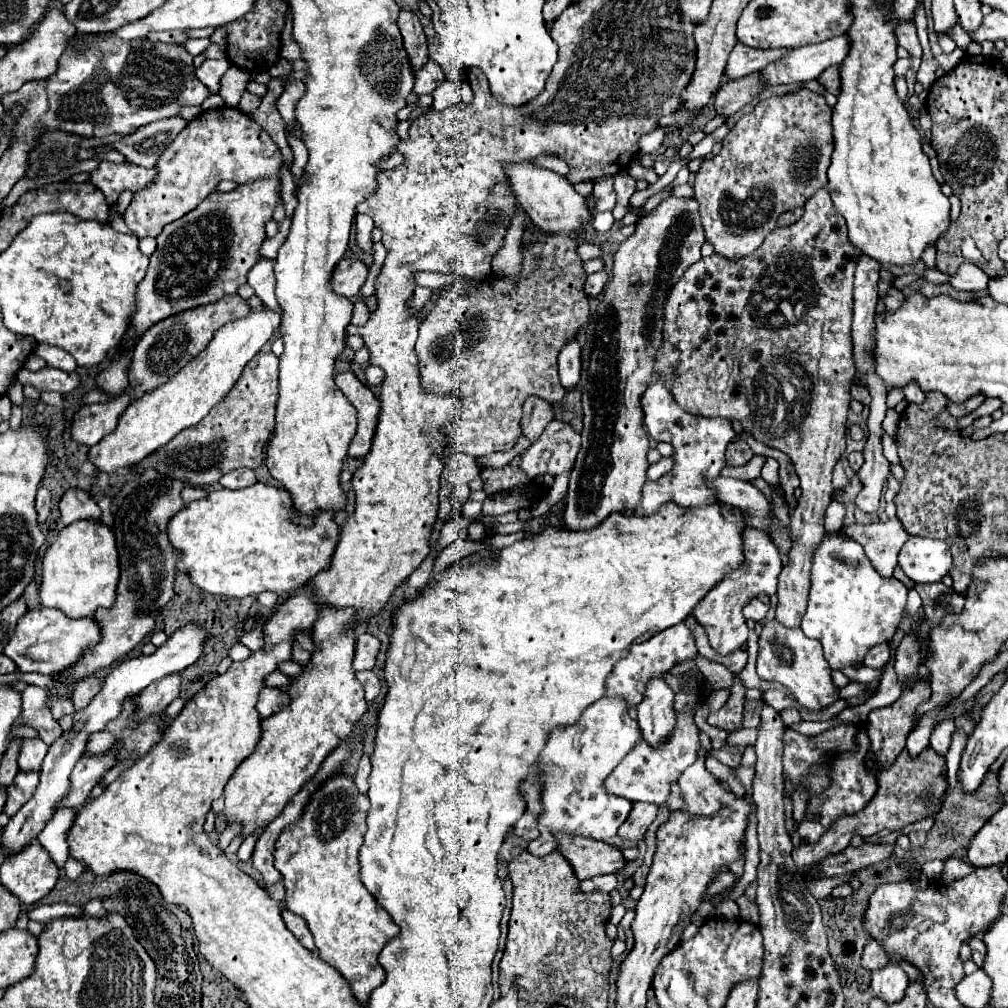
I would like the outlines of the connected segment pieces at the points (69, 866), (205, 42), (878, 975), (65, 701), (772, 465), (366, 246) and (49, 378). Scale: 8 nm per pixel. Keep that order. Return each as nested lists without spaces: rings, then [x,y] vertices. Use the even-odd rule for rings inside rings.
[[[68,856],[66,866],[64,866],[64,874],[66,874],[70,880],[76,880],[76,878],[80,876],[80,872],[82,872],[82,864],[80,864],[76,858]]]
[[[192,38],[192,40],[188,40],[188,42],[184,44],[184,48],[188,48],[192,56],[202,54],[208,46],[210,46],[210,40],[208,40],[208,38]]]
[[[890,962],[888,966],[872,972],[870,986],[876,992],[876,996],[880,996],[888,1004],[894,1004],[894,1002],[900,1002],[900,998],[904,998],[908,984],[910,984],[910,978],[900,968],[900,964]]]
[[[50,696],[48,704],[50,704],[50,712],[52,712],[52,716],[54,716],[56,720],[62,718],[62,716],[66,716],[66,714],[74,714],[74,702],[72,702],[72,698]]]
[[[766,458],[766,464],[762,468],[762,478],[770,486],[778,486],[778,462],[774,458]]]
[[[362,214],[356,216],[356,242],[364,252],[372,252],[372,240],[370,240],[372,228],[374,228],[374,222],[368,216],[362,216]]]
[[[48,366],[42,370],[36,370],[36,372],[22,368],[16,378],[23,386],[26,384],[34,386],[40,393],[62,392],[62,394],[66,394],[78,386],[78,374],[76,372],[66,374],[58,368],[48,368]]]

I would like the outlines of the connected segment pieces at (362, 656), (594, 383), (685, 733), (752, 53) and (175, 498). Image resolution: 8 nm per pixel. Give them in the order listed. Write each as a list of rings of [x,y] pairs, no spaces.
[[[368,632],[356,634],[356,656],[354,668],[356,670],[372,670],[376,664],[376,656],[380,650],[380,640]]]
[[[670,196],[666,200],[662,200],[648,216],[640,218],[640,222],[636,224],[636,232],[624,240],[618,248],[618,252],[614,254],[614,278],[612,282],[606,284],[596,316],[594,320],[588,324],[586,332],[584,332],[584,346],[582,346],[582,378],[580,378],[580,388],[582,388],[582,408],[584,408],[584,430],[582,430],[582,450],[578,452],[574,470],[570,474],[570,486],[568,486],[568,496],[566,496],[566,512],[564,512],[564,526],[570,530],[592,530],[596,526],[600,526],[600,522],[604,522],[604,518],[608,518],[610,514],[634,514],[636,504],[642,498],[642,486],[646,482],[646,470],[648,470],[648,460],[646,454],[650,450],[650,440],[648,434],[644,430],[644,422],[642,422],[642,410],[640,410],[640,398],[644,394],[644,390],[648,388],[648,384],[652,382],[652,360],[656,350],[660,348],[662,342],[662,306],[666,302],[668,290],[676,284],[676,280],[684,274],[684,270],[700,260],[700,248],[704,244],[704,228],[700,226],[700,204],[696,202],[696,198],[676,198]]]
[[[690,670],[686,676],[682,676],[682,686],[676,692],[674,698],[674,708],[676,708],[676,726],[672,728],[672,734],[660,742],[658,746],[652,746],[648,740],[644,740],[640,736],[640,742],[634,746],[634,750],[630,750],[622,762],[614,768],[614,772],[604,780],[604,788],[616,796],[624,796],[630,802],[652,802],[656,806],[662,806],[668,800],[670,794],[670,786],[674,782],[678,782],[680,774],[690,768],[696,758],[698,758],[698,750],[700,750],[700,728],[694,722],[694,712],[700,704],[704,704],[706,700],[706,688],[704,680],[698,678],[700,672]]]
[[[738,42],[730,52],[726,74],[734,80],[742,78],[756,70],[762,70],[768,62],[774,62],[784,54],[788,54],[788,50],[752,50],[750,46],[744,46],[742,42]]]
[[[156,478],[144,482],[134,492],[130,492],[114,514],[114,534],[120,554],[120,582],[116,590],[116,602],[112,608],[100,608],[94,612],[102,628],[102,640],[92,654],[86,654],[74,668],[62,672],[58,678],[62,682],[72,682],[90,676],[96,670],[110,666],[120,656],[128,654],[146,634],[152,632],[156,616],[162,606],[166,606],[174,596],[174,576],[180,554],[172,550],[166,528],[168,522],[180,508],[184,508],[180,492],[184,488],[182,480],[176,478]]]

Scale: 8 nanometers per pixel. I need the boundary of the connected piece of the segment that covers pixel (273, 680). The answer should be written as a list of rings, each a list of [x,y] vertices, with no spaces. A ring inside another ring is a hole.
[[[276,672],[276,674],[270,674],[266,682],[268,682],[266,686],[276,686],[276,688],[286,688],[286,686],[290,686],[290,684],[292,684],[292,678],[290,678],[290,676],[286,676],[286,674],[282,674],[282,672]]]

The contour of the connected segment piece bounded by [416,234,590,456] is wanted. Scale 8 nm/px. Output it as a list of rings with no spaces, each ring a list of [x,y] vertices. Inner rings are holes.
[[[546,234],[544,238],[534,238],[524,248],[524,270],[518,276],[506,280],[488,276],[476,292],[464,290],[462,284],[456,282],[440,292],[432,312],[422,320],[416,342],[422,384],[430,392],[450,392],[462,404],[458,418],[446,430],[454,452],[486,456],[508,450],[522,436],[522,404],[528,396],[540,396],[550,404],[564,398],[566,390],[560,386],[556,356],[560,348],[578,334],[590,314],[588,296],[584,294],[586,272],[576,254],[576,246],[576,240],[566,234]]]

